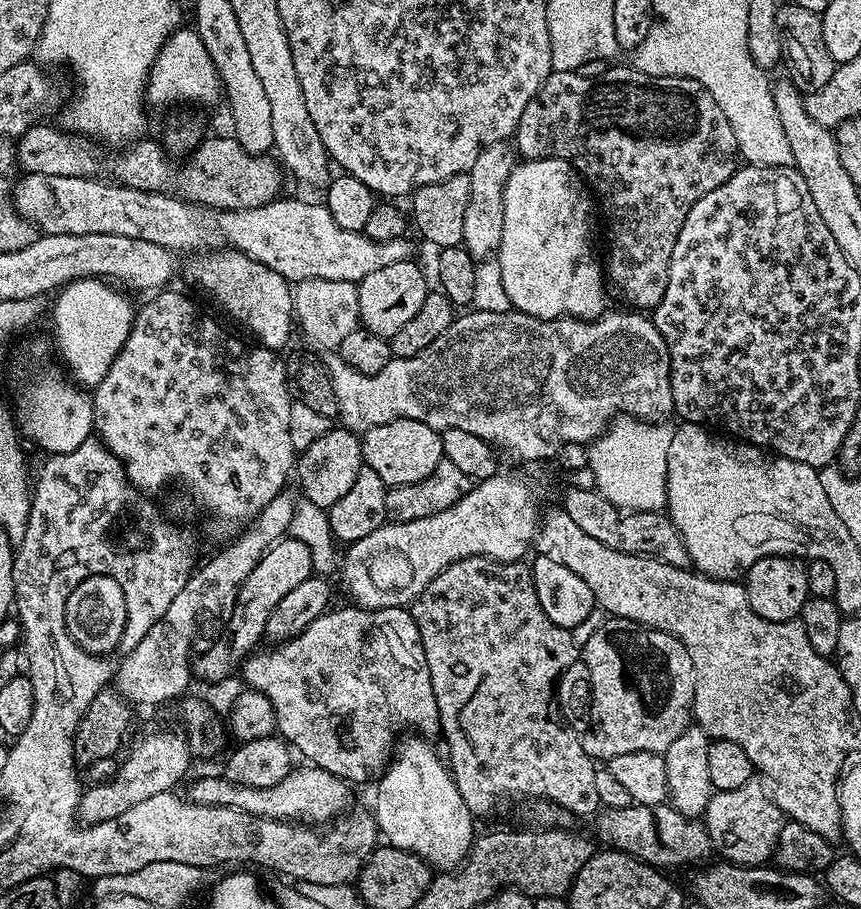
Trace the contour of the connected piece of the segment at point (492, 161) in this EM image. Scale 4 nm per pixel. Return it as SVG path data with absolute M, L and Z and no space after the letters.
M508 140L494 142L494 146L486 146L482 154L478 154L478 162L474 162L470 178L470 202L466 202L466 214L462 225L462 247L472 255L472 259L483 262L487 256L495 257L500 251L502 230L504 229L504 187L510 178L512 169L518 163L518 153Z

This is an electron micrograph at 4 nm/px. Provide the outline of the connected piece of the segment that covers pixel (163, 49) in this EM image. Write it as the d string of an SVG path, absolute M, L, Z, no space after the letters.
M188 26L177 28L160 47L160 52L152 63L146 89L147 103L172 104L175 100L197 100L200 104L212 104L221 92L220 76L199 35Z

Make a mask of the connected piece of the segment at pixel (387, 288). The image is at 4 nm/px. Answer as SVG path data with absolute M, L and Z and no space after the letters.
M408 259L391 263L382 270L371 271L370 274L356 284L358 290L358 314L360 323L370 334L390 338L398 334L398 329L407 320L414 318L430 291L430 286L422 274L419 263L415 259Z

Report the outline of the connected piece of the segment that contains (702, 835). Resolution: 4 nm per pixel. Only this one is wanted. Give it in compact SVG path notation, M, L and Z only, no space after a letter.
M665 802L659 805L660 820L653 809L648 806L631 808L613 808L603 813L604 817L597 822L596 828L602 835L608 836L613 849L627 852L628 855L652 865L657 870L680 868L683 864L692 864L710 852L708 831L699 819L683 816L677 808Z

